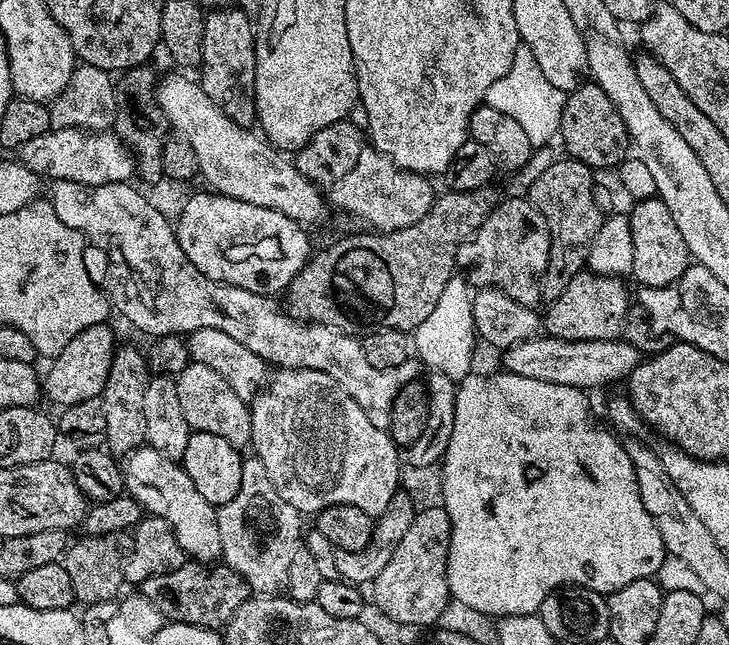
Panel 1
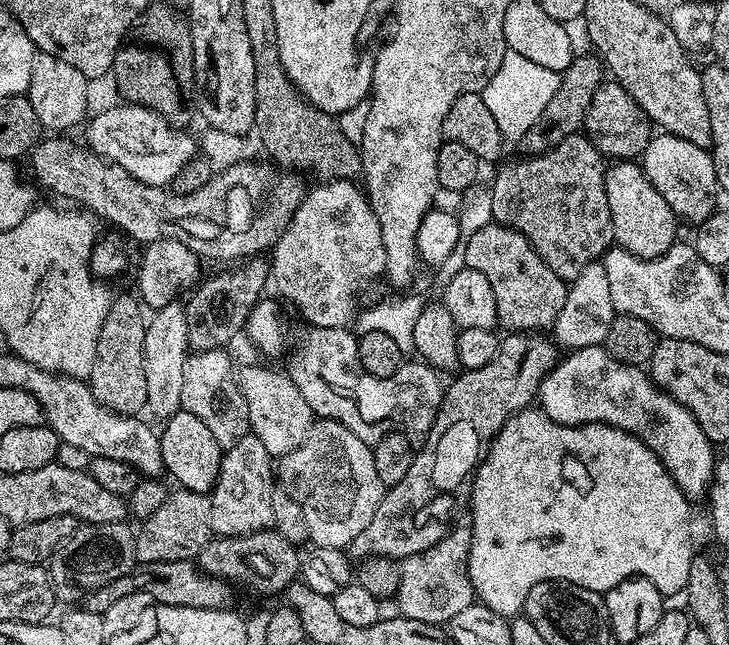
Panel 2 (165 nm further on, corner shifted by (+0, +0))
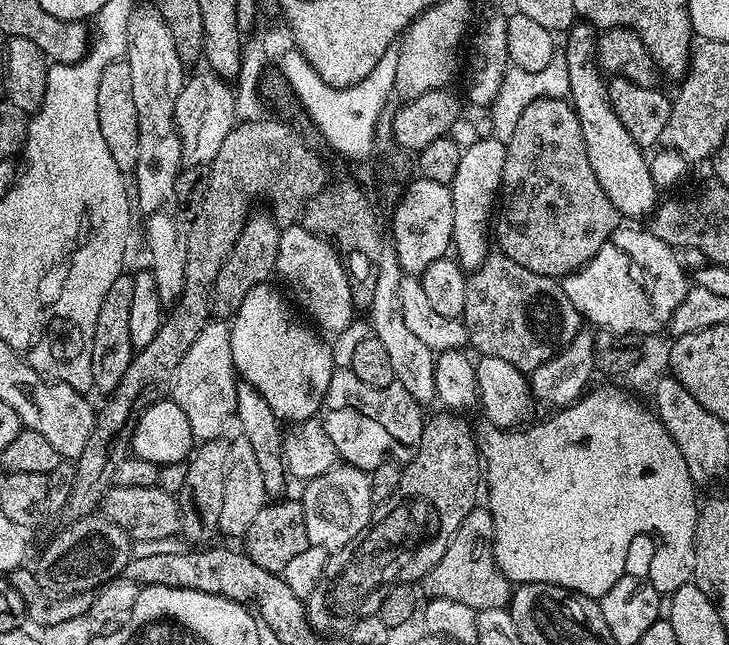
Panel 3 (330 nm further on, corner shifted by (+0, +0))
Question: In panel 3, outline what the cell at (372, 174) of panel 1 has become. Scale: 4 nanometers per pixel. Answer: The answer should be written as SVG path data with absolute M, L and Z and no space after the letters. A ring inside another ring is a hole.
M292 225L280 233L276 272L282 276L291 292L304 303L304 308L328 332L344 332L352 324L352 281L345 268L341 253L337 252L335 244L323 236L316 236L310 230L299 225Z

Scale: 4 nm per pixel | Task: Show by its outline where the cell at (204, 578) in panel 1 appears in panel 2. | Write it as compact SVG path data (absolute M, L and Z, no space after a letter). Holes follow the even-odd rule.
M275 530L251 532L241 536L216 536L200 551L198 567L202 573L216 576L256 596L274 596L297 583L302 572L302 556L297 545L286 542Z

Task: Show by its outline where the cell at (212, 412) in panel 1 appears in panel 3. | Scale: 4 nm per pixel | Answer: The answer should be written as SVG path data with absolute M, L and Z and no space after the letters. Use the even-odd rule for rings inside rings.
M213 319L194 338L190 350L178 362L178 370L174 370L170 398L178 406L182 406L182 414L186 414L186 422L190 422L190 430L197 441L219 440L225 435L224 427L233 423L236 415L236 385L238 373L234 358L231 356L231 330L223 319Z

